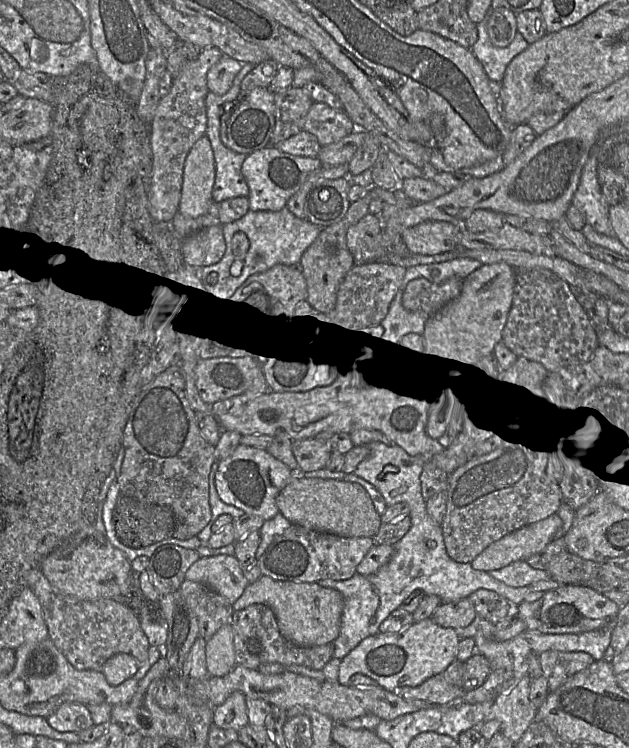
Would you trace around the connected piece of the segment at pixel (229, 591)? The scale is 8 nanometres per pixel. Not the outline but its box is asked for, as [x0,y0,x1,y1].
[185,555,248,605]

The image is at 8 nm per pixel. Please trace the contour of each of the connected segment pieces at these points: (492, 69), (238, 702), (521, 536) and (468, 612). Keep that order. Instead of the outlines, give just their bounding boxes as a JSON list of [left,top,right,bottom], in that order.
[[470,8,529,83],[212,691,249,731],[471,513,562,572],[431,598,476,630]]

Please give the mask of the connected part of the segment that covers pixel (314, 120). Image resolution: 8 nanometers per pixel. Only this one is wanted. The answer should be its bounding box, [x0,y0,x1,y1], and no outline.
[303,102,355,146]

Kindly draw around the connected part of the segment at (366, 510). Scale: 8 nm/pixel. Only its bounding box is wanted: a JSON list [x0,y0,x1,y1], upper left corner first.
[276,470,380,537]

